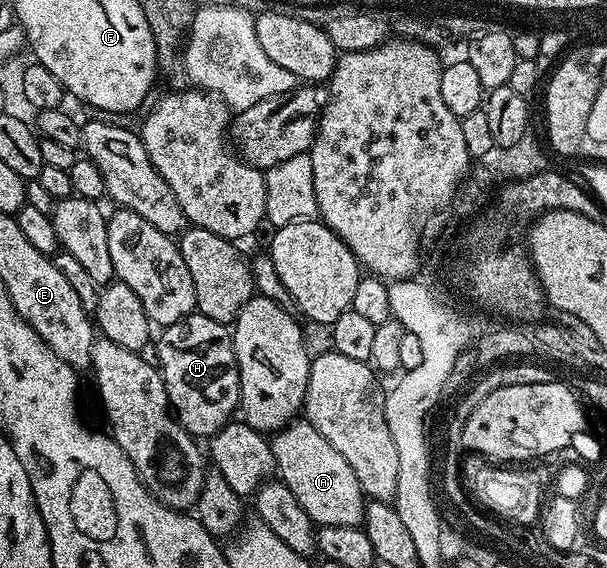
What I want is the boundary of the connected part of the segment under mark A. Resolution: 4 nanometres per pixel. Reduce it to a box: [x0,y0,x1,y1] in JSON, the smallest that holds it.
[269,417,365,527]

